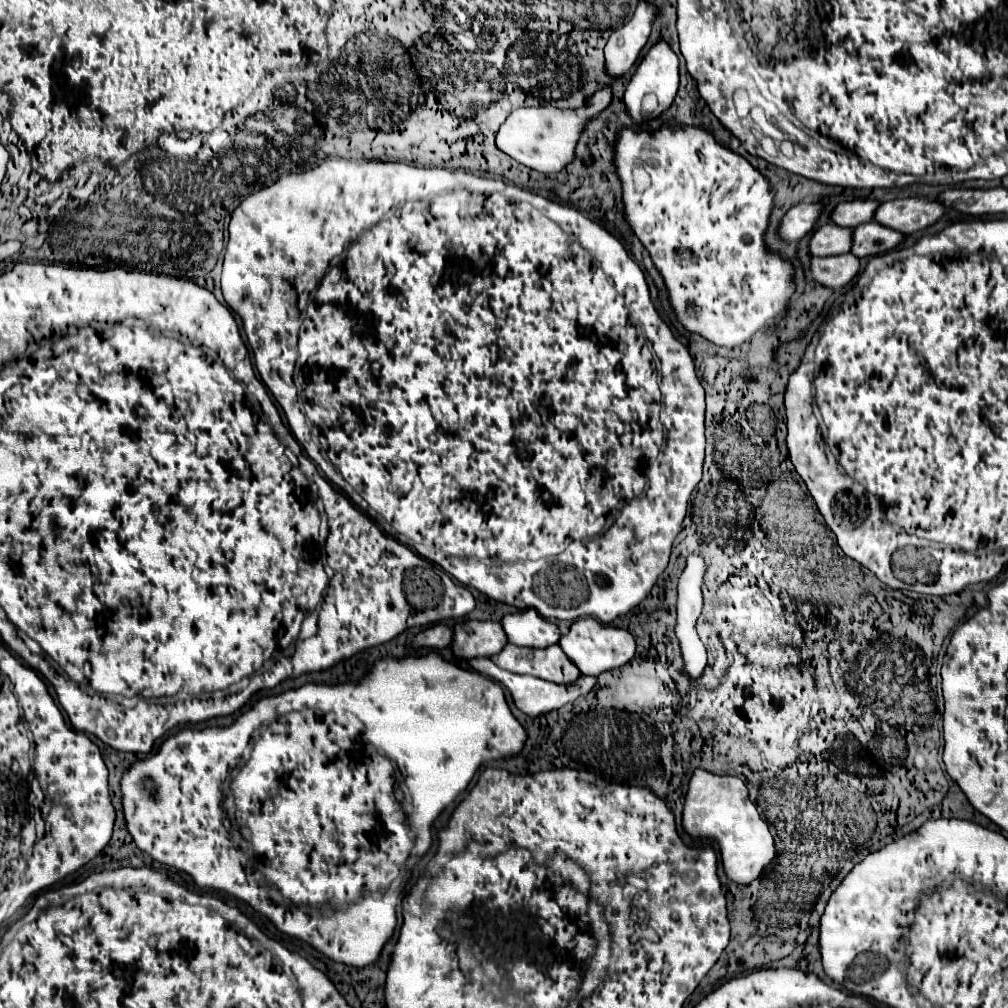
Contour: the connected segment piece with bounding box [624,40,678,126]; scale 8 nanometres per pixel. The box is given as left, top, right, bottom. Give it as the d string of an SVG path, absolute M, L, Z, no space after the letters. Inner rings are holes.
M660 40L660 42L654 44L654 46L650 48L650 52L644 56L644 60L640 62L638 70L634 72L634 76L632 76L632 80L630 80L628 88L626 88L626 94L624 94L626 112L630 114L630 118L634 120L634 124L640 126L640 124L642 124L642 122L640 122L640 104L642 104L642 98L644 98L646 94L656 94L656 98L658 98L658 108L656 108L656 112L652 114L652 120L654 120L654 118L658 118L664 110L668 110L668 108L672 106L676 92L678 92L678 56L672 52L672 48L670 48L664 40Z

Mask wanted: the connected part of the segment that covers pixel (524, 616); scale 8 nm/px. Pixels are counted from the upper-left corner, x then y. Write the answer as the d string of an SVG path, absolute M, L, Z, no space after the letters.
M522 610L516 614L506 614L502 618L502 628L510 644L546 648L560 640L560 630L556 624L538 616L536 610Z

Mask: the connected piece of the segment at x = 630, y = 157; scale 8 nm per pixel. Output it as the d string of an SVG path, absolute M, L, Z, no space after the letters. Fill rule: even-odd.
M662 126L656 134L622 128L616 144L616 168L624 190L626 220L664 276L670 302L686 330L698 332L714 344L734 348L786 314L788 300L794 294L794 270L764 246L774 196L766 178L748 160L716 144L712 136L696 126ZM636 166L648 174L646 184L634 182ZM680 252L690 252L690 260L684 260Z

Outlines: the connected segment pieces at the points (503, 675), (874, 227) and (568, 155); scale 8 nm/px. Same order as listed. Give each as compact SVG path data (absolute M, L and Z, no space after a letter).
M472 658L468 664L476 672L490 676L498 680L502 686L506 686L516 708L532 718L560 708L556 706L556 684L552 682L544 682L534 676L520 676L506 672L496 664L492 664L490 658Z
M874 220L860 224L852 230L852 254L866 258L866 256L878 256L888 250L894 250L904 236L900 232L892 232L892 228L880 228Z
M602 88L588 100L586 106L576 110L566 110L556 106L518 108L500 126L496 136L496 148L530 170L536 170L542 174L556 174L574 160L574 150L582 132L610 104L610 100L612 100L610 88Z

